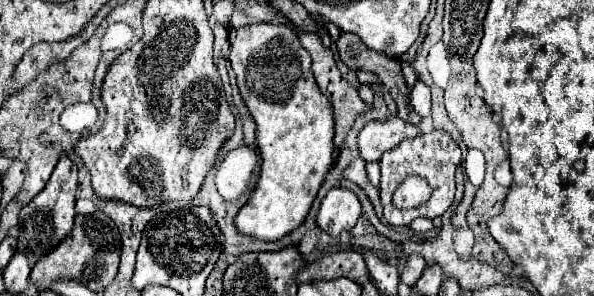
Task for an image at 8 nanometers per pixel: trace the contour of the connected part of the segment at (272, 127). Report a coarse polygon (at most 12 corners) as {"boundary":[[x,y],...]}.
{"boundary":[[286,24],[230,64],[260,176],[238,232],[294,232],[334,162],[332,106]]}

